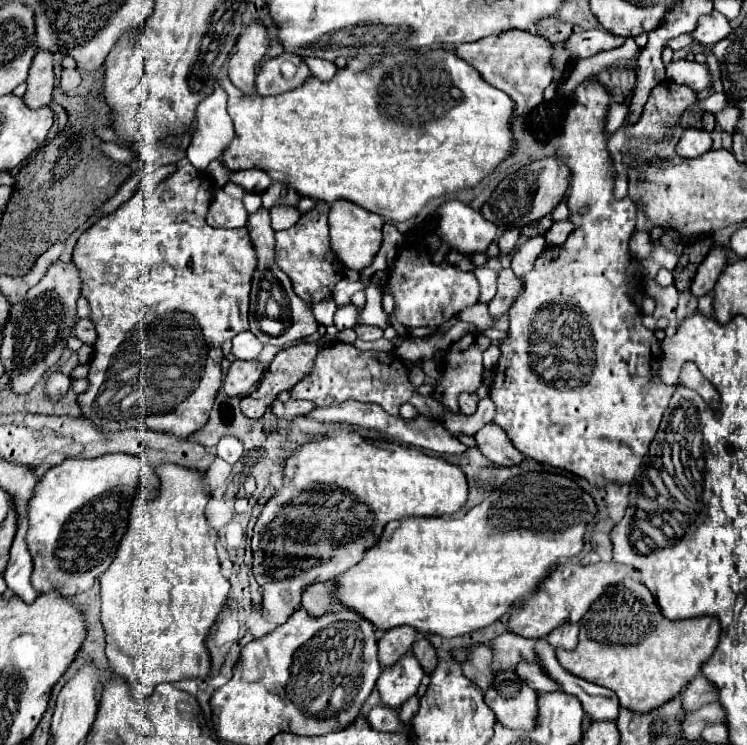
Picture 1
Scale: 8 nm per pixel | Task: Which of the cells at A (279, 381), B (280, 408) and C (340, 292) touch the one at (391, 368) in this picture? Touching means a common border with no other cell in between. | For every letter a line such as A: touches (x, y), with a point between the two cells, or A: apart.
A: touches (310, 372)
B: touches (305, 399)
C: apart

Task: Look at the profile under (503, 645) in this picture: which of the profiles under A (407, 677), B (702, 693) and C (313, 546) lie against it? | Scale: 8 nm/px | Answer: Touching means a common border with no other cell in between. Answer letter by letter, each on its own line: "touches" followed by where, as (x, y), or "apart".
A: apart
B: apart
C: apart

